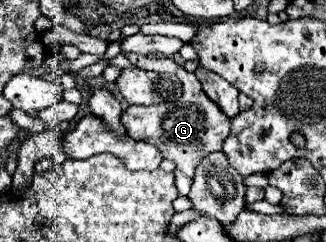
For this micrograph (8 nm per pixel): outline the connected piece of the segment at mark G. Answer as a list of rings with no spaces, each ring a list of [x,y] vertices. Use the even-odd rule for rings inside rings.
[[[128,55],[132,63],[146,71],[168,71],[182,79],[184,93],[174,103],[158,103],[158,105],[130,105],[122,113],[122,123],[128,129],[128,135],[134,141],[148,141],[150,145],[156,145],[164,159],[170,159],[176,163],[176,169],[182,171],[186,177],[194,177],[196,165],[214,151],[222,151],[222,143],[230,133],[232,119],[222,113],[222,109],[212,103],[208,95],[204,95],[204,89],[194,73],[188,73],[182,65],[168,57],[144,57],[144,55]]]

